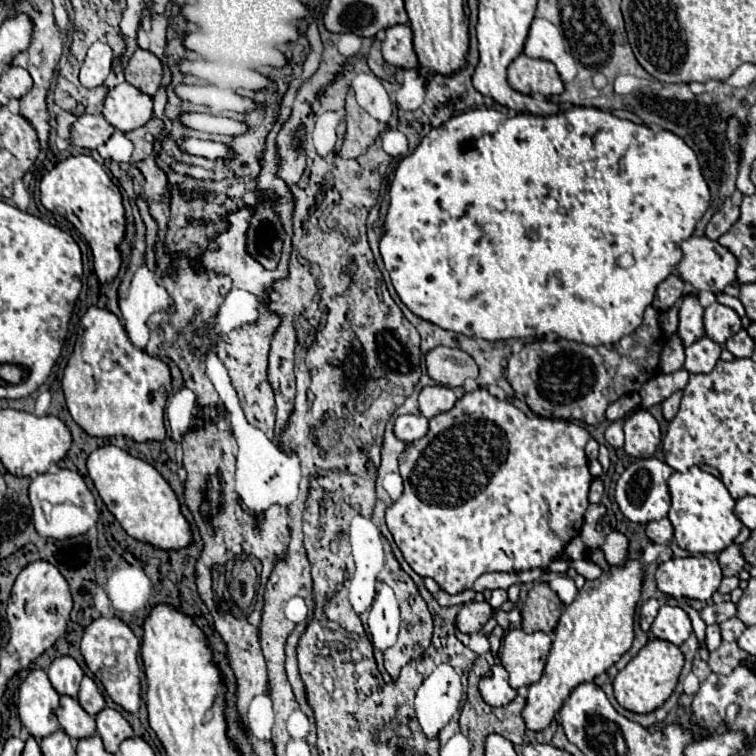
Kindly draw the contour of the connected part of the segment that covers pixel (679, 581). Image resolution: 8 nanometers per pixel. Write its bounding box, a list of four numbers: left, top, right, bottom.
[657,555,721,601]

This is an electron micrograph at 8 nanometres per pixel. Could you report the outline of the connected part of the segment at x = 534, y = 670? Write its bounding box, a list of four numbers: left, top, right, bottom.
[499,629,551,689]

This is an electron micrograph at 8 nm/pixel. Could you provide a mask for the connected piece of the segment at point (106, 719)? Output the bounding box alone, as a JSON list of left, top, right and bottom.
[97,707,133,753]

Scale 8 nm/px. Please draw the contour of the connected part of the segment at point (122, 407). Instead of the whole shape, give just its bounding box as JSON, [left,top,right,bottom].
[61,307,171,443]

